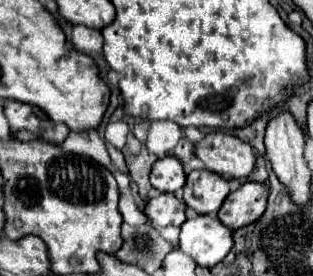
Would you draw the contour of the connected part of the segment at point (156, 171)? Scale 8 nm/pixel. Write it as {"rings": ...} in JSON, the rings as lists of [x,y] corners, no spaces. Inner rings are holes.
{"rings":[[[165,156],[153,164],[151,184],[159,192],[177,192],[185,184],[185,172],[175,156]]]}

